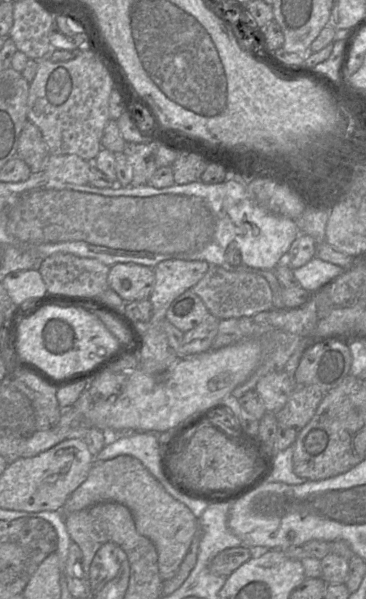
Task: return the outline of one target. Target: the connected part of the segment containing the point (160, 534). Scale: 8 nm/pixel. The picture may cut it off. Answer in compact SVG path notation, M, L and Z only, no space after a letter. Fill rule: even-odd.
M119 455L105 461L96 461L94 458L94 464L89 471L88 477L67 498L61 512L66 515L104 502L117 502L131 511L137 532L150 539L156 547L161 579L165 581L175 576L198 530L198 519L190 509L173 498L141 461L130 455Z

